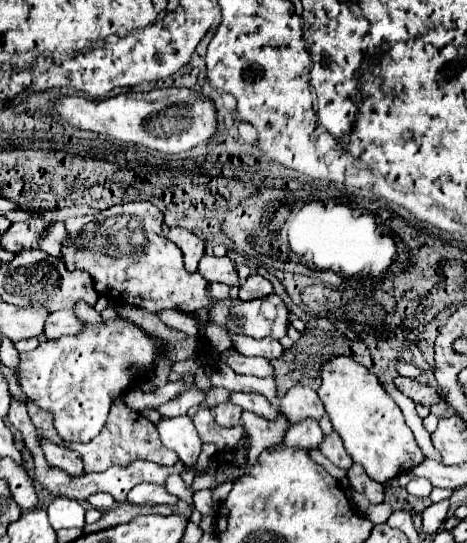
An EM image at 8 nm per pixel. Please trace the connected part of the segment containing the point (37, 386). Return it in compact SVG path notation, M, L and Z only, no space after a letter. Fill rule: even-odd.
M124 318L102 322L100 326L86 324L84 332L78 336L62 336L56 340L42 340L36 350L22 352L18 364L18 386L22 394L54 414L54 426L66 442L90 442L106 424L108 410L120 394L124 394L134 382L134 364L150 366L160 356L158 342L146 336L138 326Z

